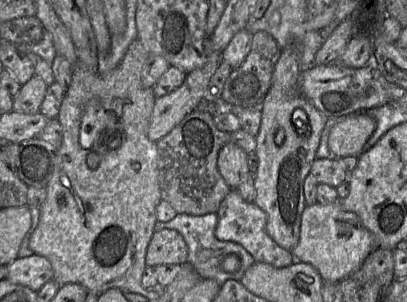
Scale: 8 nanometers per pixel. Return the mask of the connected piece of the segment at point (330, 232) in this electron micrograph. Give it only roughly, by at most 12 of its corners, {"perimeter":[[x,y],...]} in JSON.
{"perimeter":[[341,201],[307,205],[291,251],[324,282],[355,274],[377,239]]}

